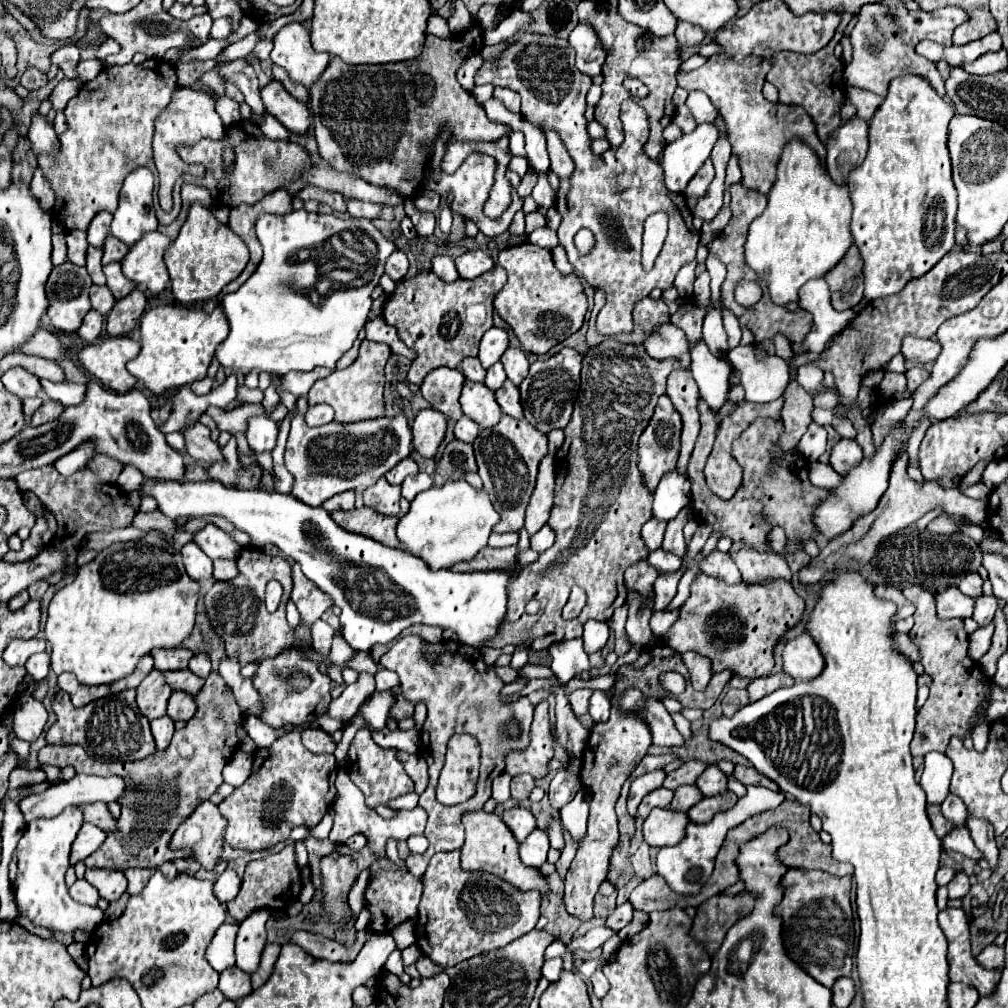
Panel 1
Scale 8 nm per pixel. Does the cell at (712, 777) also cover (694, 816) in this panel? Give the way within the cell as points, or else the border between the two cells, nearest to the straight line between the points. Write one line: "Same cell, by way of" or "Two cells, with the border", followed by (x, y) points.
Two cells, with the border (704, 797), (714, 796), (717, 794), (721, 794), (721, 792), (727, 791)

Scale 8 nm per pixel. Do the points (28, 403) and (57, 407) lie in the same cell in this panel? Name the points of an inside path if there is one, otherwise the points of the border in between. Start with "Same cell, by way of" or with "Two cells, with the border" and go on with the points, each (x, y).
Two cells, with the border (29, 423), (30, 419), (33, 417), (33, 414), (41, 407), (41, 404), (43, 404), (45, 398)

